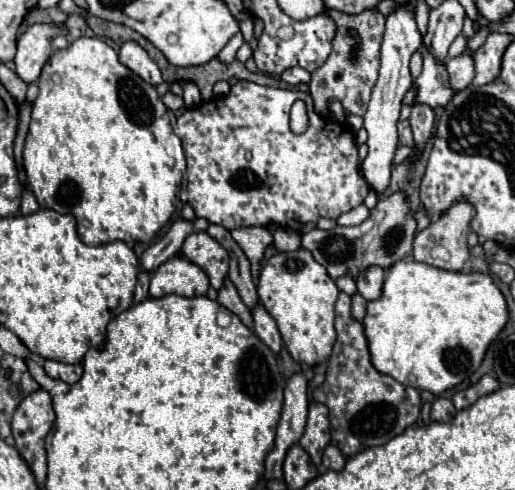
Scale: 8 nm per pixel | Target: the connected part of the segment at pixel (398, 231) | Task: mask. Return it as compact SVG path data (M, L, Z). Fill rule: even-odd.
M395 191L393 195L377 201L377 205L369 211L369 217L355 227L335 227L331 231L313 229L301 235L301 247L309 249L313 257L323 265L331 279L339 279L351 275L359 277L361 271L369 267L389 269L393 263L405 259L413 249L413 237L417 233L417 221L411 215L411 207L407 203L407 195L403 191Z

